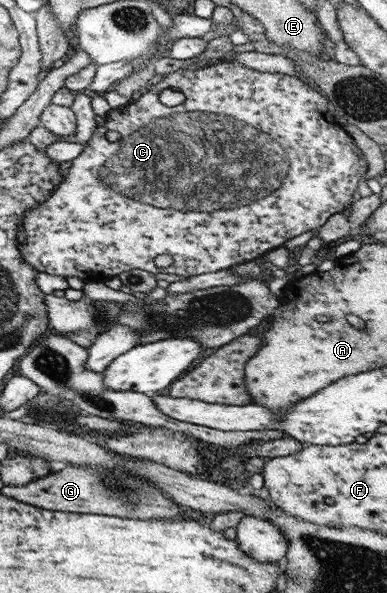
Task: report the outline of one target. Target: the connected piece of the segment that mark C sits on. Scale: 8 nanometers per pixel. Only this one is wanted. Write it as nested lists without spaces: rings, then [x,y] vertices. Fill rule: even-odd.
[[[223,61],[221,64],[193,70],[181,68],[165,75],[159,83],[152,84],[149,90],[144,90],[139,99],[126,101],[121,107],[112,108],[105,116],[105,124],[96,129],[93,139],[84,146],[83,153],[71,162],[67,176],[63,177],[63,181],[58,184],[49,199],[23,213],[18,242],[21,259],[37,273],[44,272],[65,278],[73,276],[83,278],[87,283],[104,283],[121,272],[134,269],[142,269],[155,275],[167,273],[187,278],[219,272],[250,261],[255,262],[268,251],[284,246],[285,242],[294,236],[320,229],[328,218],[342,213],[345,206],[353,202],[358,184],[368,171],[361,149],[328,111],[329,103],[319,90],[311,88],[298,74],[257,72],[239,62]],[[165,88],[183,92],[185,101],[174,107],[161,103],[159,94]],[[161,254],[169,254],[173,259],[173,264],[168,268],[157,268],[155,265],[155,258]]]

